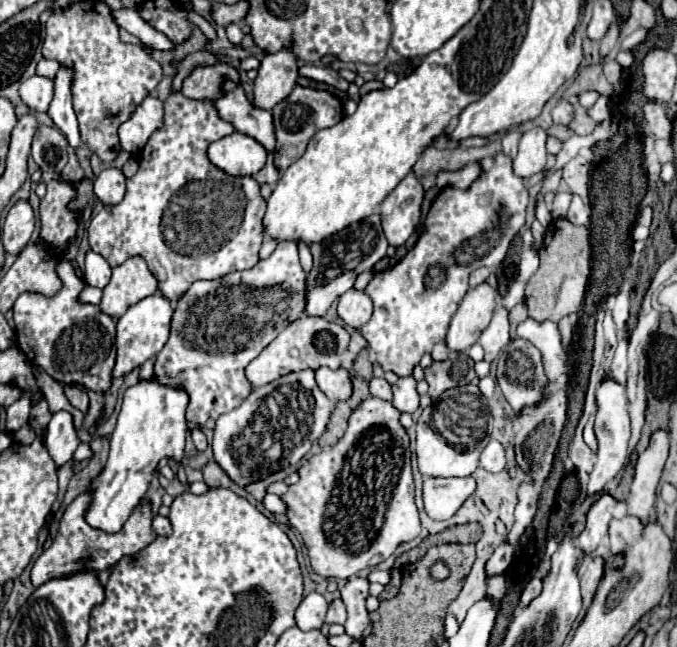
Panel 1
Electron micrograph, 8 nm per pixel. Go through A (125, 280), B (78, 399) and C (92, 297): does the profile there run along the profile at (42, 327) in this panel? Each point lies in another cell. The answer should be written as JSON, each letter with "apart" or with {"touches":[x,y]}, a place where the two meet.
{"A":{"touches":[105,313]},"B":{"touches":[79,384]},"C":{"touches":[80,302]}}

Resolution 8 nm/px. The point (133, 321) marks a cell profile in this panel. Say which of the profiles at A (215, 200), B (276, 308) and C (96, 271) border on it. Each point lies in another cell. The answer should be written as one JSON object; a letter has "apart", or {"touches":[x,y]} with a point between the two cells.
{"A":{"touches":[165,297]},"B":{"touches":[169,331]},"C":"apart"}

